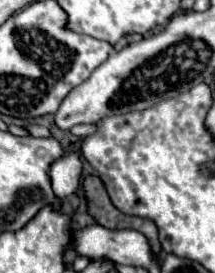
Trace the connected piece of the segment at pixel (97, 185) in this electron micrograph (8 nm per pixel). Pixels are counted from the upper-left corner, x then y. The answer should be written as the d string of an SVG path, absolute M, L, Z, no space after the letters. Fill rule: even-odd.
M85 177L83 187L85 187L87 199L89 199L89 213L97 219L99 225L109 227L109 229L137 229L149 237L155 253L161 251L161 245L157 241L157 227L151 219L141 219L141 217L131 217L131 215L121 213L111 203L99 177Z

